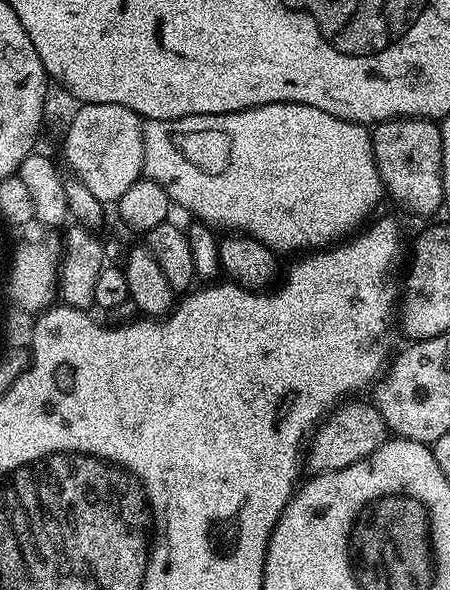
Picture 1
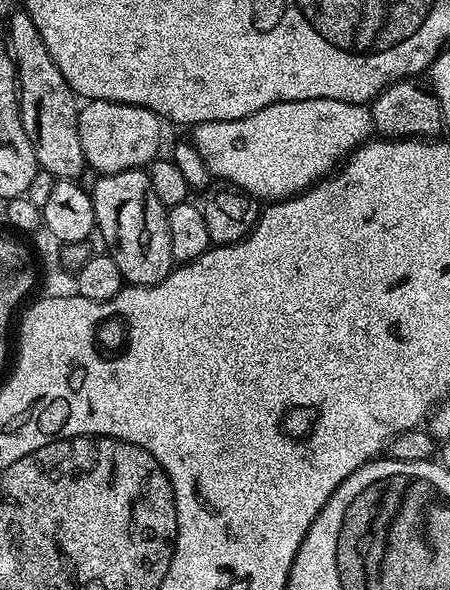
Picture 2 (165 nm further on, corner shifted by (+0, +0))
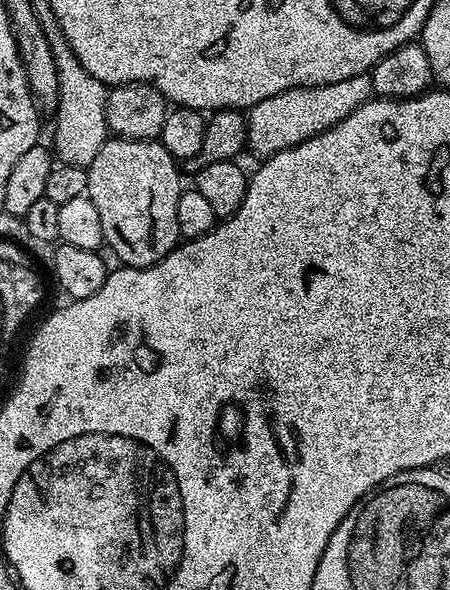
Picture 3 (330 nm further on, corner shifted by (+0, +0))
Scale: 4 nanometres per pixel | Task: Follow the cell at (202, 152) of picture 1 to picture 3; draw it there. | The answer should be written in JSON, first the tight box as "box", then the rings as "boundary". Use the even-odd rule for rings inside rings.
{"box":[246,74,373,158],"boundary":[[[368,74],[342,78],[342,82],[334,82],[317,88],[291,88],[282,94],[274,94],[274,98],[266,98],[247,109],[246,143],[260,155],[260,158],[273,156],[330,130],[338,122],[354,114],[358,106],[373,99],[373,96],[372,77]]]}

